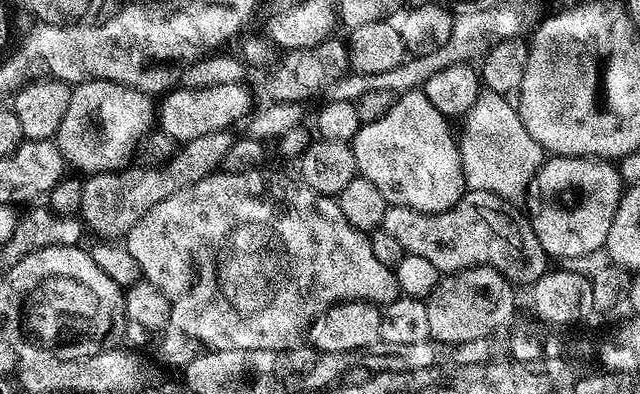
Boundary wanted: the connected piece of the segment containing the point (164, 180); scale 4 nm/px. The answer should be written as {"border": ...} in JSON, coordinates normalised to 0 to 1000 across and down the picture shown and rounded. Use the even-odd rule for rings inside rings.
{"border":[[[358,330],[336,340],[317,340],[317,350],[288,358],[250,421],[209,421],[211,426],[197,421],[181,431],[169,431],[170,437],[152,431],[134,444],[127,472],[130,503],[123,530],[125,556],[138,581],[141,576],[145,584],[147,602],[173,612],[192,604],[202,591],[205,574],[211,574],[211,563],[217,563],[217,553],[223,553],[223,543],[230,543],[230,533],[236,533],[236,523],[248,523],[248,513],[255,513],[255,503],[267,503],[267,492],[273,492],[341,434],[350,419],[352,393],[355,381],[361,381],[366,353],[366,338]]]}

